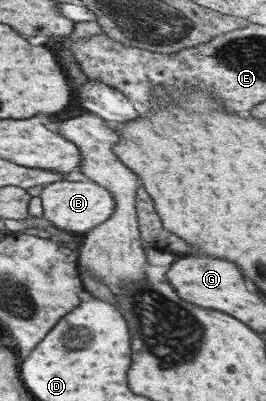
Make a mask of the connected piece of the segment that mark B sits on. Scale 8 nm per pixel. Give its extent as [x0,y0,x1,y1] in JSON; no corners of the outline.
[40,180,116,233]

